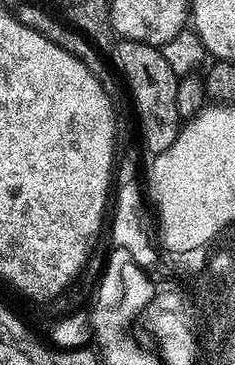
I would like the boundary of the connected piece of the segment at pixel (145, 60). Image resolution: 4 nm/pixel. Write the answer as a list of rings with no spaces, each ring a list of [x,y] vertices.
[[[119,38],[114,47],[113,66],[124,80],[129,98],[134,98],[134,111],[138,114],[138,127],[142,130],[142,143],[151,156],[164,153],[176,141],[184,120],[176,109],[176,89],[180,76],[172,71],[159,48],[138,40]]]

